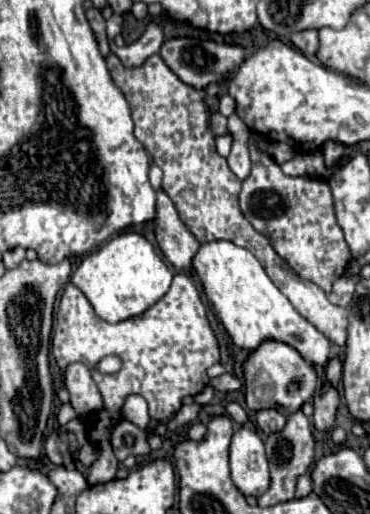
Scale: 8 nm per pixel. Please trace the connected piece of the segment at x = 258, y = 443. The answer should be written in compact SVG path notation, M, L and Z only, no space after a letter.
M243 425L235 431L229 449L231 479L235 487L247 497L259 497L269 487L269 463L265 457L265 443L259 433Z

